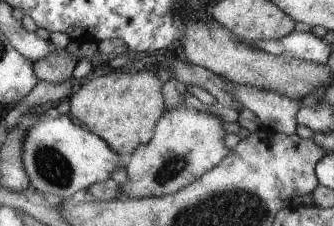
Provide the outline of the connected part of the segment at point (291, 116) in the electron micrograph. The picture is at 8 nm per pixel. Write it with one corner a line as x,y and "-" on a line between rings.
226,79
225,82
229,84
229,92
237,102
241,102
243,109
247,108
259,117
262,127
285,135
296,134
298,124
295,122
295,114
299,112
302,102
291,100
279,92
234,84

